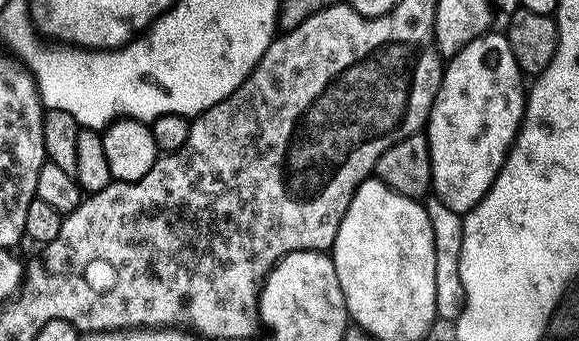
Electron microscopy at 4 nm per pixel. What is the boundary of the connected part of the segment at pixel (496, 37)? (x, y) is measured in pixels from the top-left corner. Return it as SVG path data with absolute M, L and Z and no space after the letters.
M487 31L472 39L472 43L465 45L455 57L445 62L442 82L428 118L433 196L452 207L452 211L463 215L477 207L480 199L484 199L492 187L518 137L526 112L524 85L522 89L524 74L518 70L516 59L512 59L512 47L508 47L508 39L501 32L494 32Z

